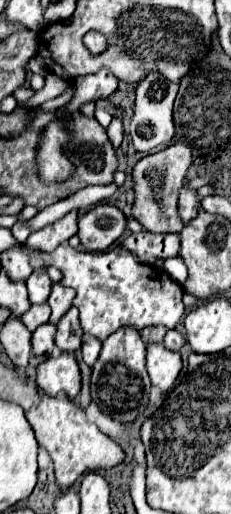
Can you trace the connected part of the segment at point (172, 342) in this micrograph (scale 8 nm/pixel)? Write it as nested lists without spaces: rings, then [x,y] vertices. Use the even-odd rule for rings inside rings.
[[[168,330],[166,338],[164,338],[164,346],[166,346],[168,350],[178,352],[184,344],[186,344],[186,336],[184,336],[182,332],[178,332],[178,330]]]

